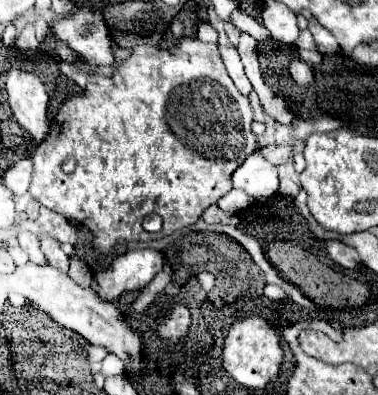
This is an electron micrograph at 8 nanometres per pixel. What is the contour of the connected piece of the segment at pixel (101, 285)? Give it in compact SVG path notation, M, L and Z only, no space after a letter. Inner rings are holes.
M136 249L118 255L106 269L92 275L90 287L102 295L104 301L114 303L126 291L142 291L156 273L162 271L164 257L156 249Z

